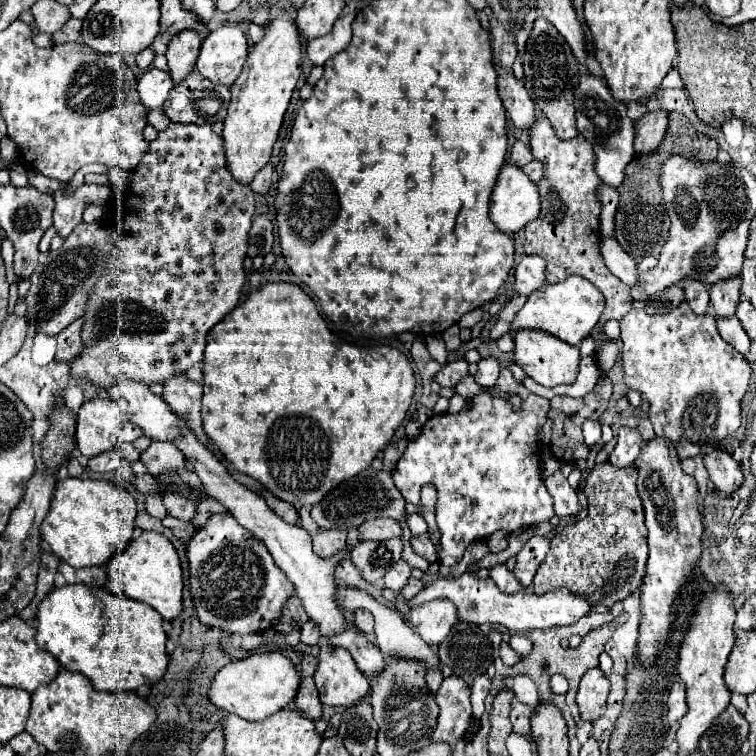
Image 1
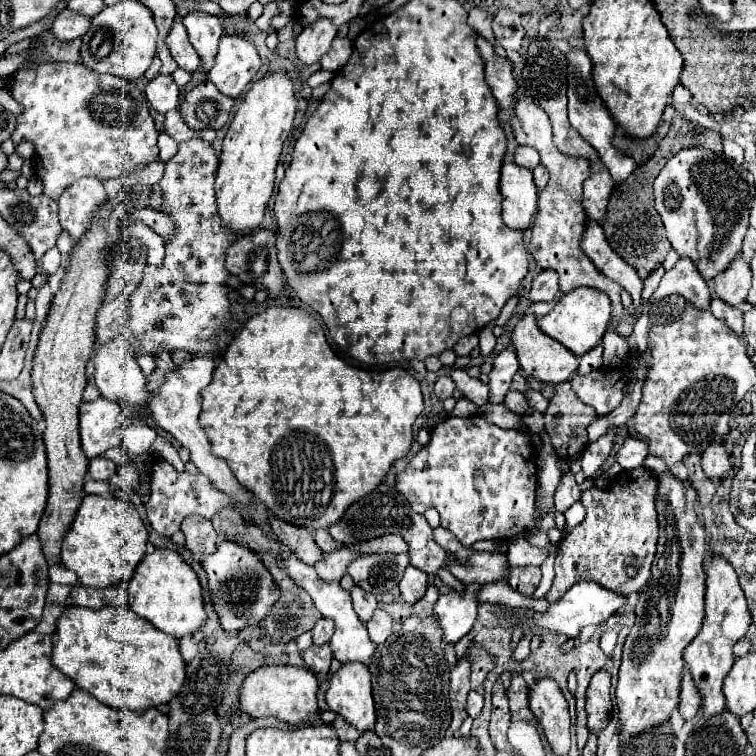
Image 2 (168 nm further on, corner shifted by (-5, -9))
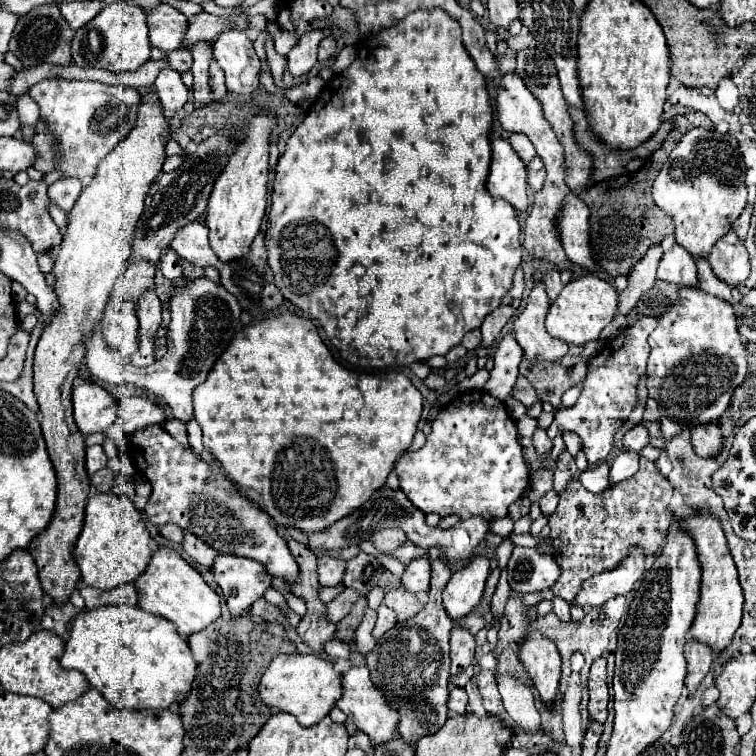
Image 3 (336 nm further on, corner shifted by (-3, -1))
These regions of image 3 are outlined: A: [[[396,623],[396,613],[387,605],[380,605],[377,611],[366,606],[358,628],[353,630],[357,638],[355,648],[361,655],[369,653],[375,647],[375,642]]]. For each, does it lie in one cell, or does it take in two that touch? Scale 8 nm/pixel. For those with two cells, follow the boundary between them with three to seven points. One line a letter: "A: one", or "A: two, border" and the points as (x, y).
A: two, border (377, 611), (372, 630), (372, 635), (376, 640)

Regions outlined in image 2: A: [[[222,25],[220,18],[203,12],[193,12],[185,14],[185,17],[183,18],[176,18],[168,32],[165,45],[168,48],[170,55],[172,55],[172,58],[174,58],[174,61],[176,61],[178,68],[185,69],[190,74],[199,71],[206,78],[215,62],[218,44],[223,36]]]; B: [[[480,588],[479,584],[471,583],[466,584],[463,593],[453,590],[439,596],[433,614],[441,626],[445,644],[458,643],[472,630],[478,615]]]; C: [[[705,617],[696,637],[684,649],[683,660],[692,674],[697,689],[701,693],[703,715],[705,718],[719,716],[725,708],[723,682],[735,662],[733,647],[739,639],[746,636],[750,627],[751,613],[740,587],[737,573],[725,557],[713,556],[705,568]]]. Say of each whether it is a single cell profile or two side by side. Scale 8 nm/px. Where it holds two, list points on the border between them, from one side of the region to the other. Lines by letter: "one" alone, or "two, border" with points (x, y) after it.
A: two, border (181, 18), (181, 23), (187, 32), (191, 47), (199, 57), (200, 64), (197, 70)
B: one
C: one

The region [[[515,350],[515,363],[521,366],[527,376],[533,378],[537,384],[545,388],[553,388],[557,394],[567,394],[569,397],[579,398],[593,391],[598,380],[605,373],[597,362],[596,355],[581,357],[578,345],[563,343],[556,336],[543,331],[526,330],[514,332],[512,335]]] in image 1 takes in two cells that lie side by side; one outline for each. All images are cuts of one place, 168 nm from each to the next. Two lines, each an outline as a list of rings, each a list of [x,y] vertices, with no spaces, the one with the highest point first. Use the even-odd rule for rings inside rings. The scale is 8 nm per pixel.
[[[526,330],[514,332],[512,335],[515,350],[515,363],[521,366],[527,376],[533,378],[537,384],[545,388],[560,385],[571,385],[577,379],[581,355],[578,345],[563,343],[556,336],[548,335],[543,331]]]
[[[596,355],[581,357],[579,372],[575,383],[571,385],[555,386],[557,394],[567,394],[569,397],[579,398],[588,392],[593,391],[598,380],[603,378],[605,373],[597,362]]]

